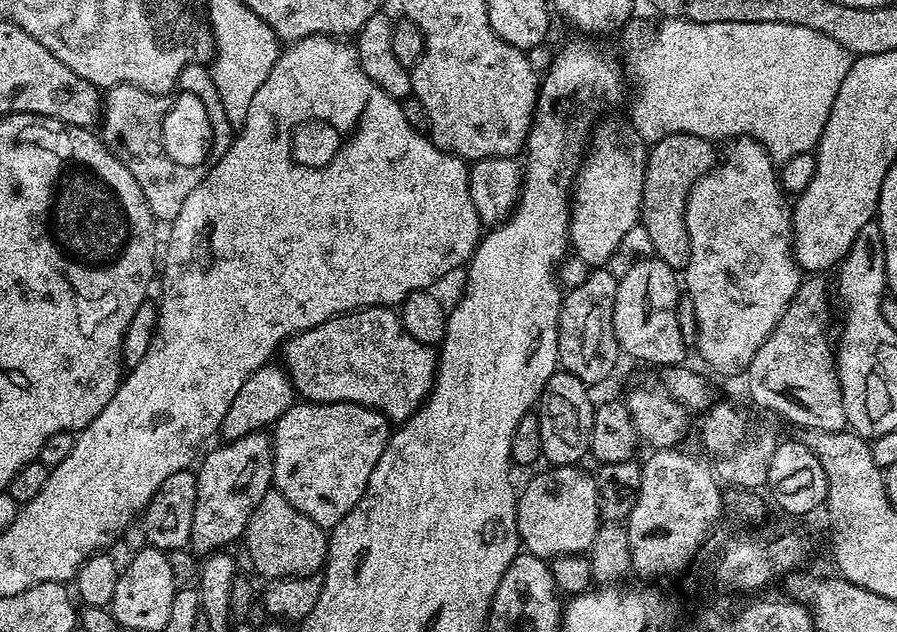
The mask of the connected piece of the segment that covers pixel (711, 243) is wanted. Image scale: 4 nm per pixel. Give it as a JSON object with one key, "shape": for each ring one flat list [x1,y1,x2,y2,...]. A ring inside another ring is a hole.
{"shape":[[738,136,727,141,728,149,723,149,722,159,715,168,711,168,703,178,692,188,686,202,686,230,690,238,690,258,688,265,682,269,682,284,686,289,686,295,694,302,694,314,696,315,696,339,694,347,700,351,700,356,716,372,725,372,728,376,736,376,747,373,754,354,766,342,766,338,774,330,774,326,782,318,786,306,798,294,802,283,802,269,792,254,792,210,790,200,784,197,780,184,776,181,777,165,770,158,770,154,764,146,753,140,751,136]]}

